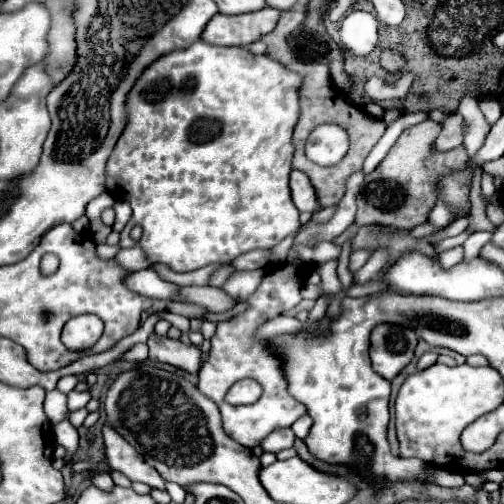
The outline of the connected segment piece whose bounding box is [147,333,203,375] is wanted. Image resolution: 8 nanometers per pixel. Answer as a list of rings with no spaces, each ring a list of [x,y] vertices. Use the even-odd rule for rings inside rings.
[[[155,333],[147,339],[147,345],[149,345],[149,361],[167,363],[187,373],[193,373],[193,375],[199,373],[201,369],[203,353],[195,345],[185,345],[181,341],[159,337]]]

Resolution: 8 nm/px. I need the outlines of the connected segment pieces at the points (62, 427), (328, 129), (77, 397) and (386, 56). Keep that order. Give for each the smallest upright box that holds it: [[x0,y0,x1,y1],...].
[[53,419,79,463],[307,125,347,167],[67,391,91,411],[381,51,405,73]]

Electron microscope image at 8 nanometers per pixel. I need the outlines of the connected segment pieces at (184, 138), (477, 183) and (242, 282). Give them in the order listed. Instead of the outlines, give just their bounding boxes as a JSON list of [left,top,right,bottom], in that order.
[[107,41,302,271],[467,167,496,233],[221,269,265,303]]

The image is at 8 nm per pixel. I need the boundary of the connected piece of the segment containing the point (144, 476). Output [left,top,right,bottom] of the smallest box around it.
[103,423,167,489]

